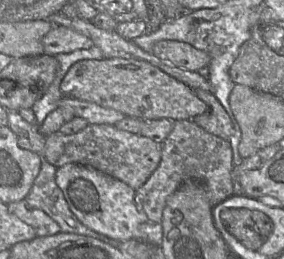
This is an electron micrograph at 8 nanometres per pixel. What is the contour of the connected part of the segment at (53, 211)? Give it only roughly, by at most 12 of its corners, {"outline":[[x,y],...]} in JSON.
{"outline":[[43,159],[25,201],[45,212],[62,232],[116,239],[88,228],[70,210]]}

